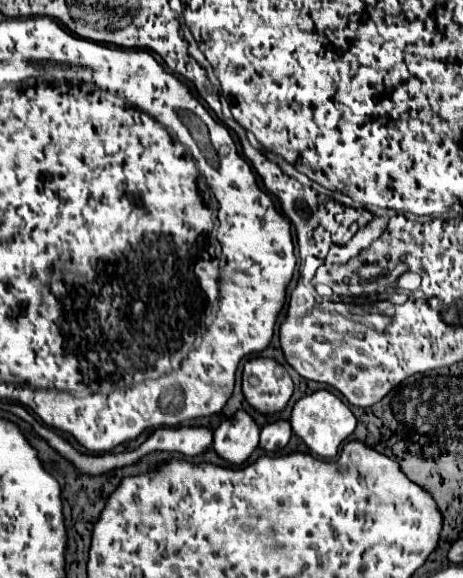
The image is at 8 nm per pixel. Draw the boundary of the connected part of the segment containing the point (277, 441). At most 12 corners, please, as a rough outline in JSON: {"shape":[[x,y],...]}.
{"shape":[[277,418],[261,430],[261,448],[283,448],[291,438],[289,420]]}

